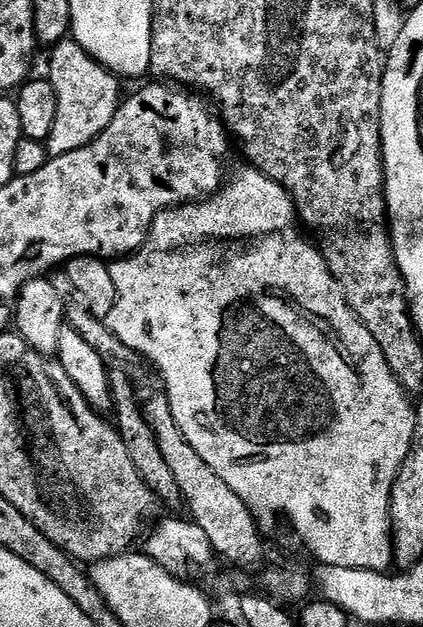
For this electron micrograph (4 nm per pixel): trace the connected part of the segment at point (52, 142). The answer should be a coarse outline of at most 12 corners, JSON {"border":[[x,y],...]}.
{"border":[[71,38],[46,78],[58,98],[49,157],[110,126],[122,80]]}

